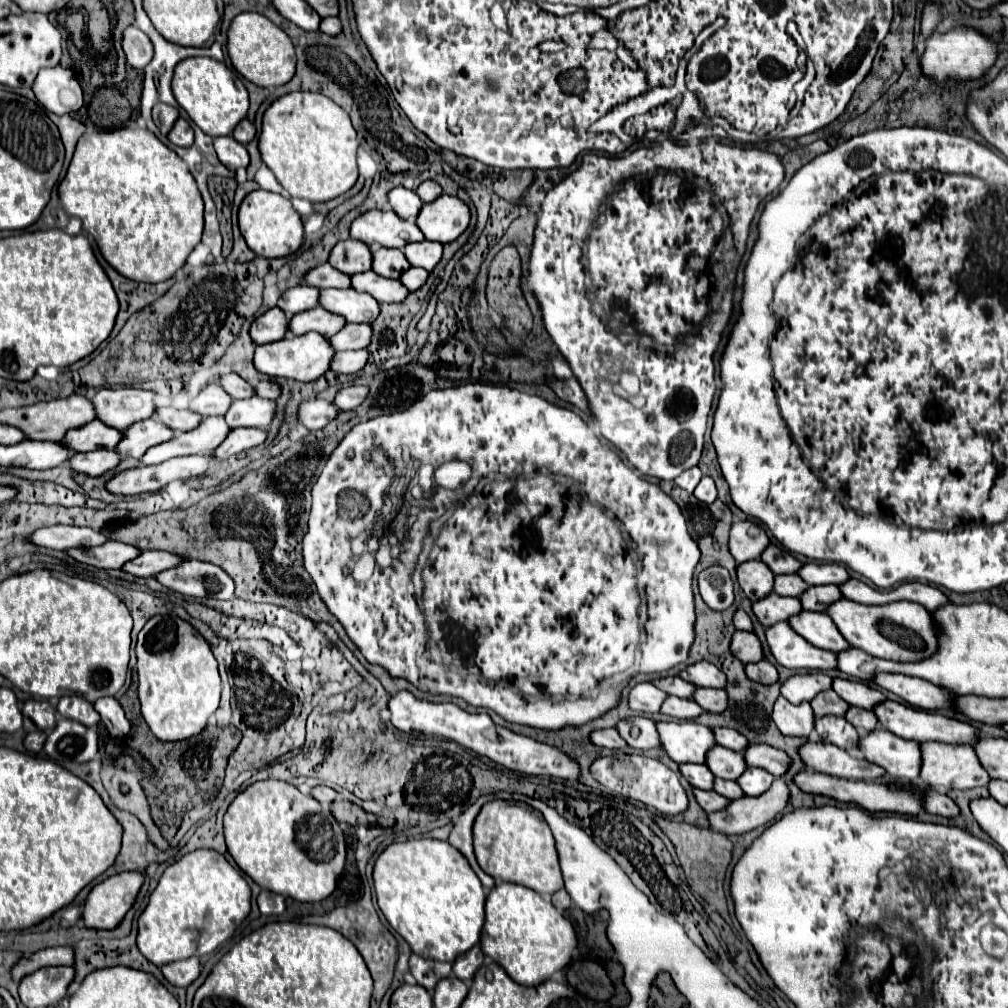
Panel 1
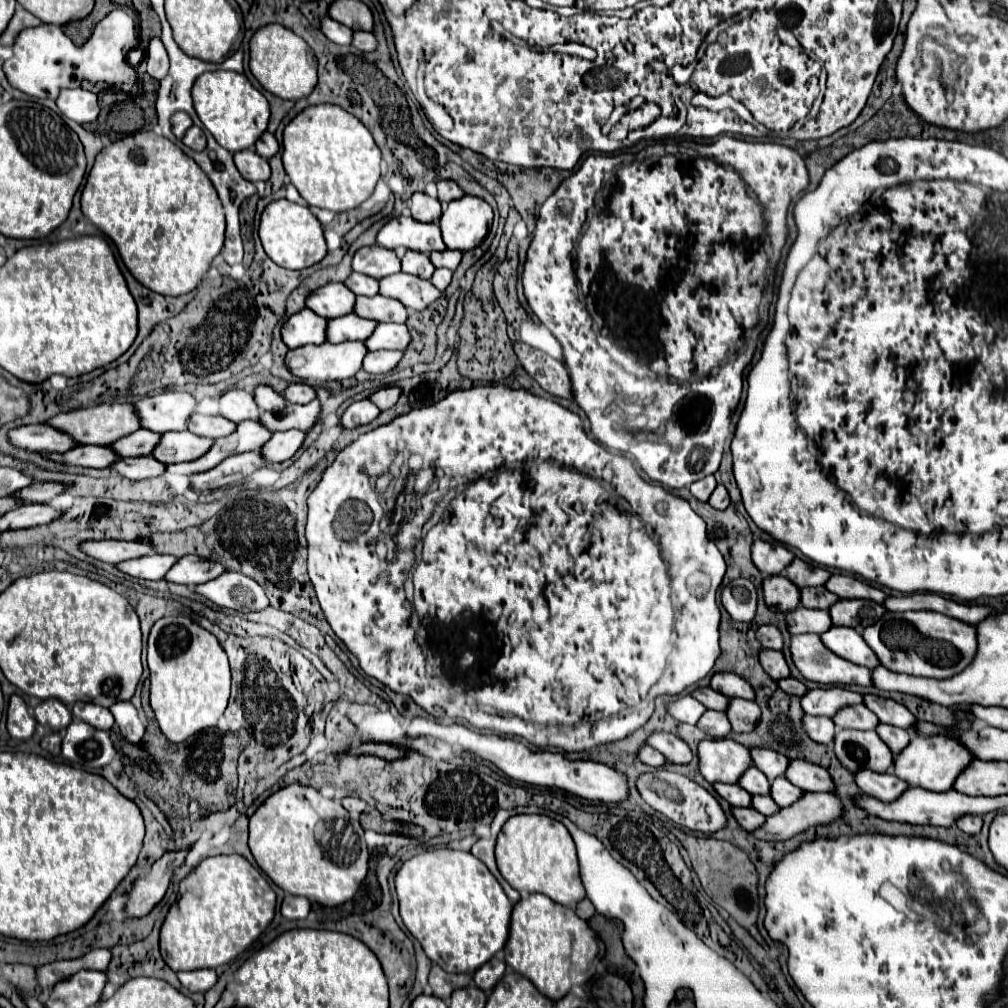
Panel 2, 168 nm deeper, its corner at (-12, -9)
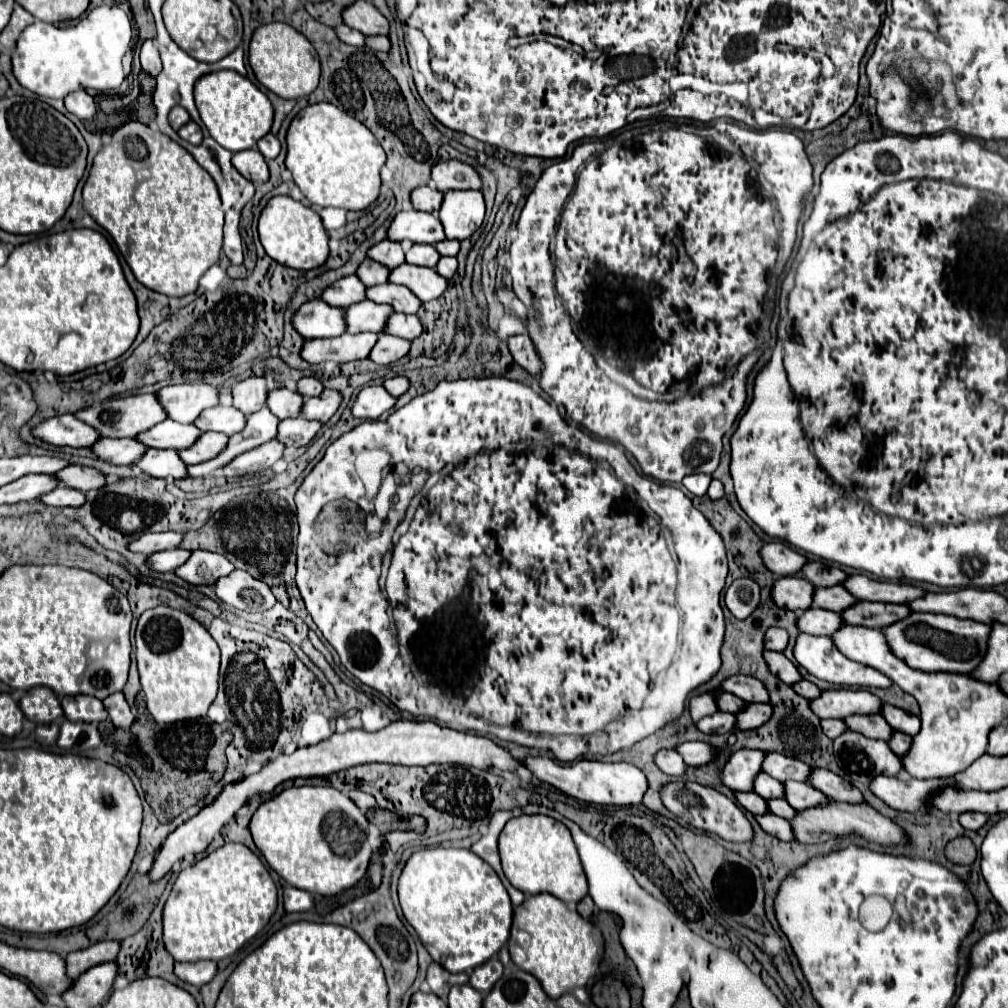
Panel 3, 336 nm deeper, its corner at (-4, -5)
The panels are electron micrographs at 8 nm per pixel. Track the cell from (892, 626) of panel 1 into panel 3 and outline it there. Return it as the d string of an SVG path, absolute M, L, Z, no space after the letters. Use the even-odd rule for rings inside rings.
M912 613L910 617L884 627L884 635L894 655L906 661L912 669L920 671L948 671L948 673L972 673L986 655L990 637L990 625L972 619L958 619L952 615L936 613Z

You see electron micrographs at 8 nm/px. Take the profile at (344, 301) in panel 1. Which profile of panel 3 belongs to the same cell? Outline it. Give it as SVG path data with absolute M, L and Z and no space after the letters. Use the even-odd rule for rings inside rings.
M394 283L370 287L366 289L366 297L376 303L392 305L394 311L398 313L418 313L418 309L422 307L422 301L418 301L418 297L410 293L410 289L406 289L404 285L394 285Z

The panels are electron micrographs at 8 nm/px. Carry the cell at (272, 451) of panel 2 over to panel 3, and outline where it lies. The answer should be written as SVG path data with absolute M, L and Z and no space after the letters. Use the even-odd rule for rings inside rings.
M304 417L284 419L280 423L278 441L282 441L286 447L304 447L316 437L316 433L322 429L322 425L324 423L320 423L320 421L310 421Z

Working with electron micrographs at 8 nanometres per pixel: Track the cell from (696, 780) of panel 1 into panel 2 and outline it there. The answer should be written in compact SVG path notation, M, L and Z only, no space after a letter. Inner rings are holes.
M714 785L714 791L724 797L732 807L750 807L750 793L738 785Z

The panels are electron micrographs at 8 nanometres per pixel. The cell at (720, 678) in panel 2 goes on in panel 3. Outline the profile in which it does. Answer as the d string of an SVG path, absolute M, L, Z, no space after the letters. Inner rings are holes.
M750 675L728 677L722 683L722 689L726 689L728 693L734 693L736 697L744 699L746 703L768 703L770 701L766 685L762 685L762 681L758 681L756 677L750 677Z

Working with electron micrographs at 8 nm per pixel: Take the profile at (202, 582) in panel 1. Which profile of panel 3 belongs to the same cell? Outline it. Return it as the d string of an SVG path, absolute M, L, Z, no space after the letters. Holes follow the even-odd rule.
M238 569L216 581L216 595L226 605L242 611L268 611L276 605L270 585Z

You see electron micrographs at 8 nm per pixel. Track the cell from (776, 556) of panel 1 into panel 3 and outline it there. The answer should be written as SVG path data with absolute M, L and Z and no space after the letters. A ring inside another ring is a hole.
M810 561L804 565L802 569L802 575L814 583L816 587L834 587L834 585L840 585L848 575L836 567L836 565L828 565L824 561Z

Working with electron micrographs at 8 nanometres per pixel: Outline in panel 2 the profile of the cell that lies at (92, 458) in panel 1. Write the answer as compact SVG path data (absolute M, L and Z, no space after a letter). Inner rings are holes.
M126 457L126 459L114 461L114 465L110 467L118 471L118 475L132 479L132 481L150 479L150 477L158 477L164 473L164 463L158 463L152 457Z

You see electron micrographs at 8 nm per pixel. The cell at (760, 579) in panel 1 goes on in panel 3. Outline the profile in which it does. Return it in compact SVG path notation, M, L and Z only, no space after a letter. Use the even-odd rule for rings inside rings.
M782 577L776 579L772 589L772 599L778 607L790 609L794 613L806 611L812 607L814 597L814 585L806 581L804 577Z

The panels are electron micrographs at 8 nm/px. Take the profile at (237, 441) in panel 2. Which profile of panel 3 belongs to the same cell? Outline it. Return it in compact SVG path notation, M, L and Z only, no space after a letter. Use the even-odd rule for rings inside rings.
M262 407L260 411L248 415L248 423L246 423L246 429L232 435L226 449L206 461L206 463L200 463L200 465L190 465L188 467L188 473L190 477L206 477L206 475L212 475L214 471L226 467L234 457L266 443L266 441L272 441L276 439L276 433L278 433L278 425L280 425L280 419L274 417L274 413L270 413L268 407Z

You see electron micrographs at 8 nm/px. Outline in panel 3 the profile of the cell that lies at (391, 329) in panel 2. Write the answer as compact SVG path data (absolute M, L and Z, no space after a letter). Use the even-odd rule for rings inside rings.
M394 313L388 319L386 333L394 333L404 339L414 339L422 335L422 323L418 321L418 315L404 315L404 313Z

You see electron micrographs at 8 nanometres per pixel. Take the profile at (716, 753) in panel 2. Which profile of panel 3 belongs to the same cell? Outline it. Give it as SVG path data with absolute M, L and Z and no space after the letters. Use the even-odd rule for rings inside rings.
M736 751L720 775L722 783L734 791L754 791L754 777L762 773L762 757L766 757L764 751Z

